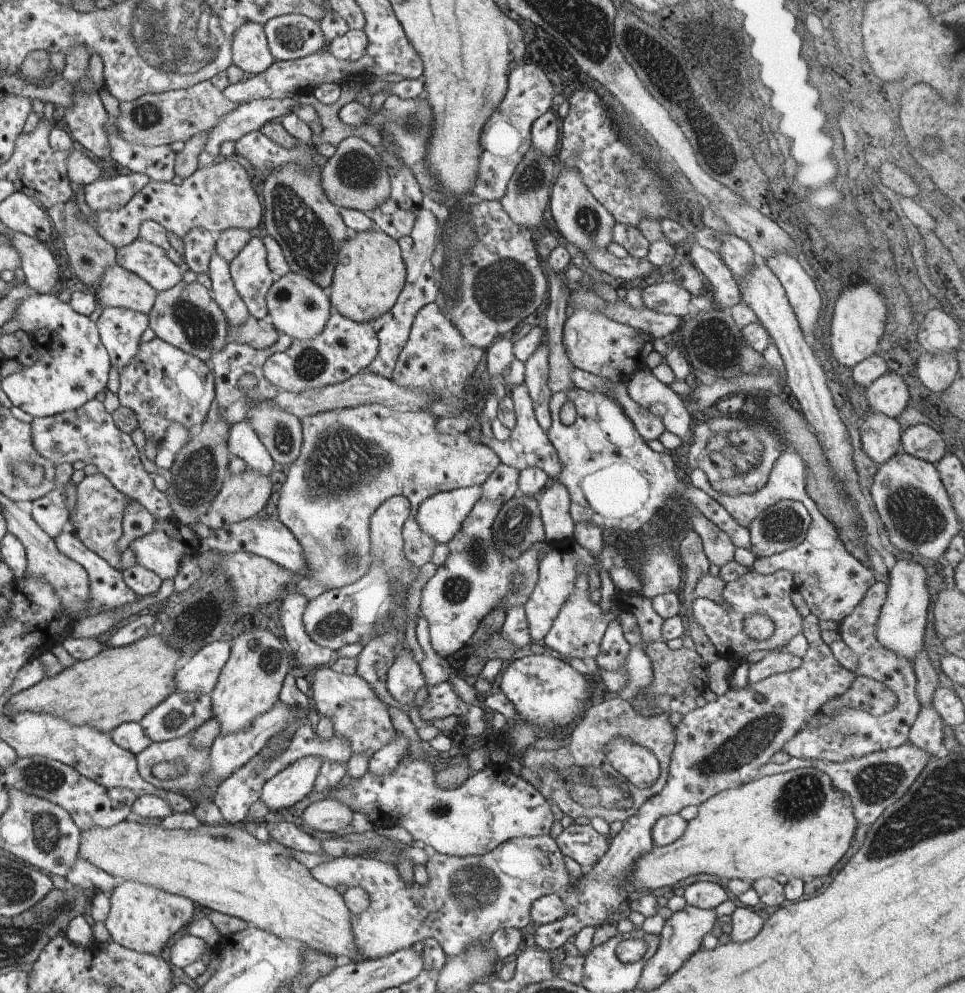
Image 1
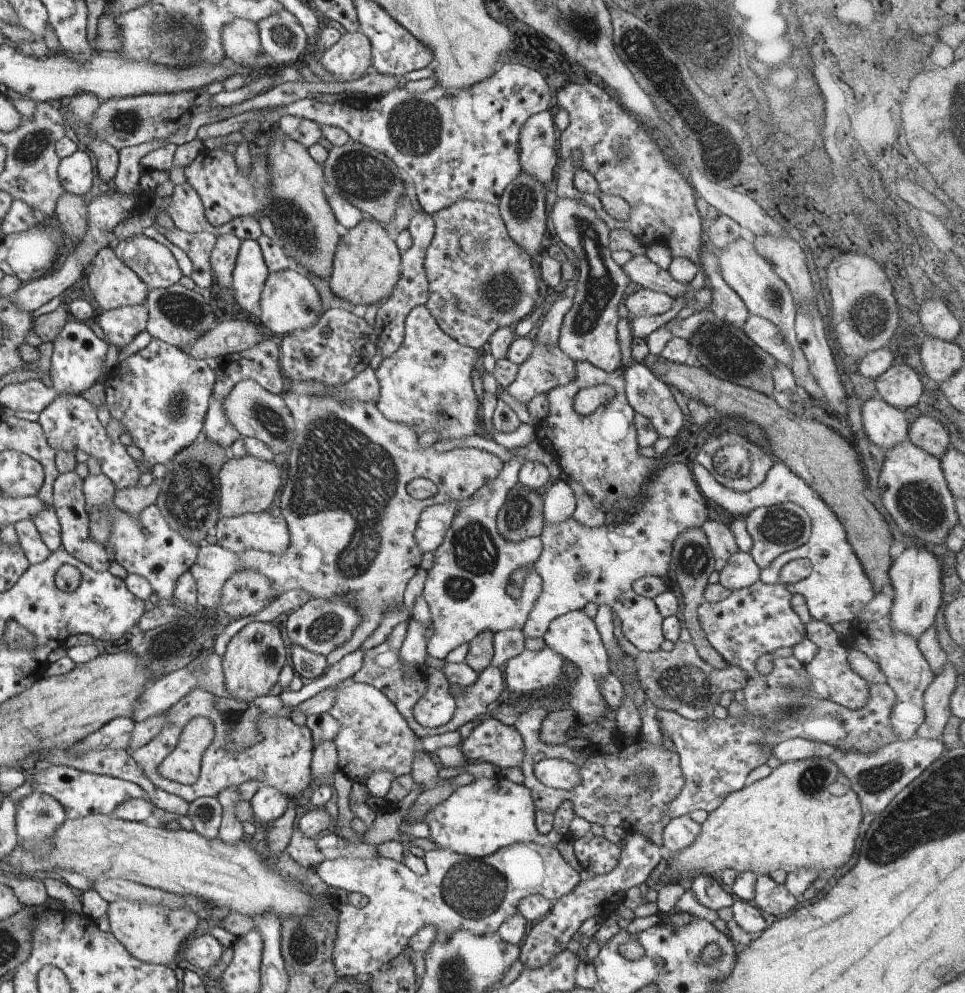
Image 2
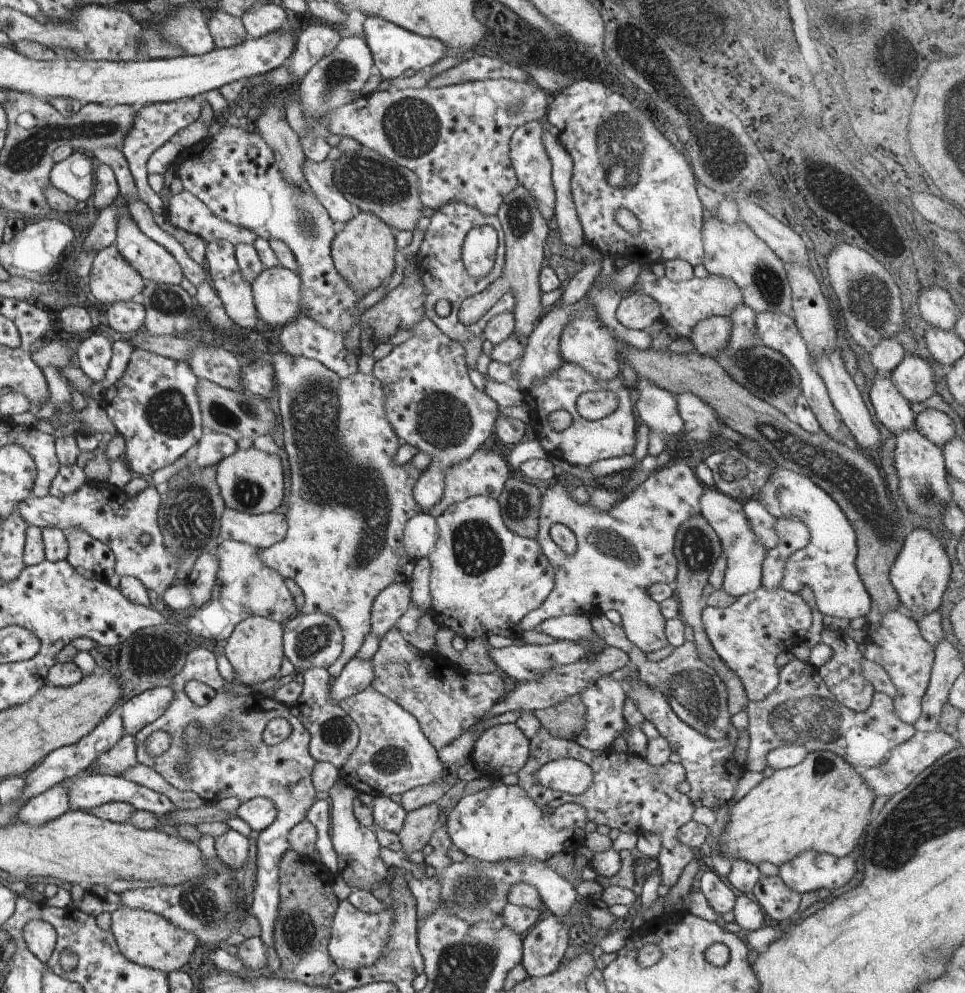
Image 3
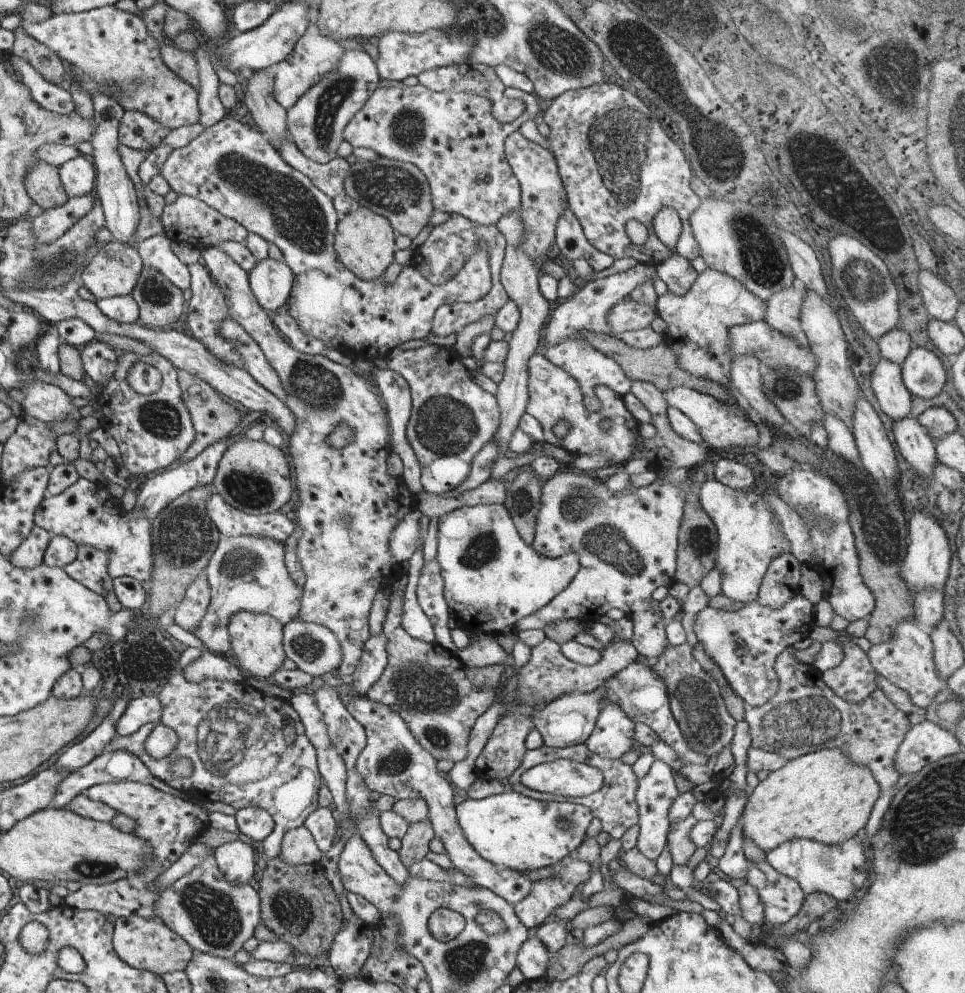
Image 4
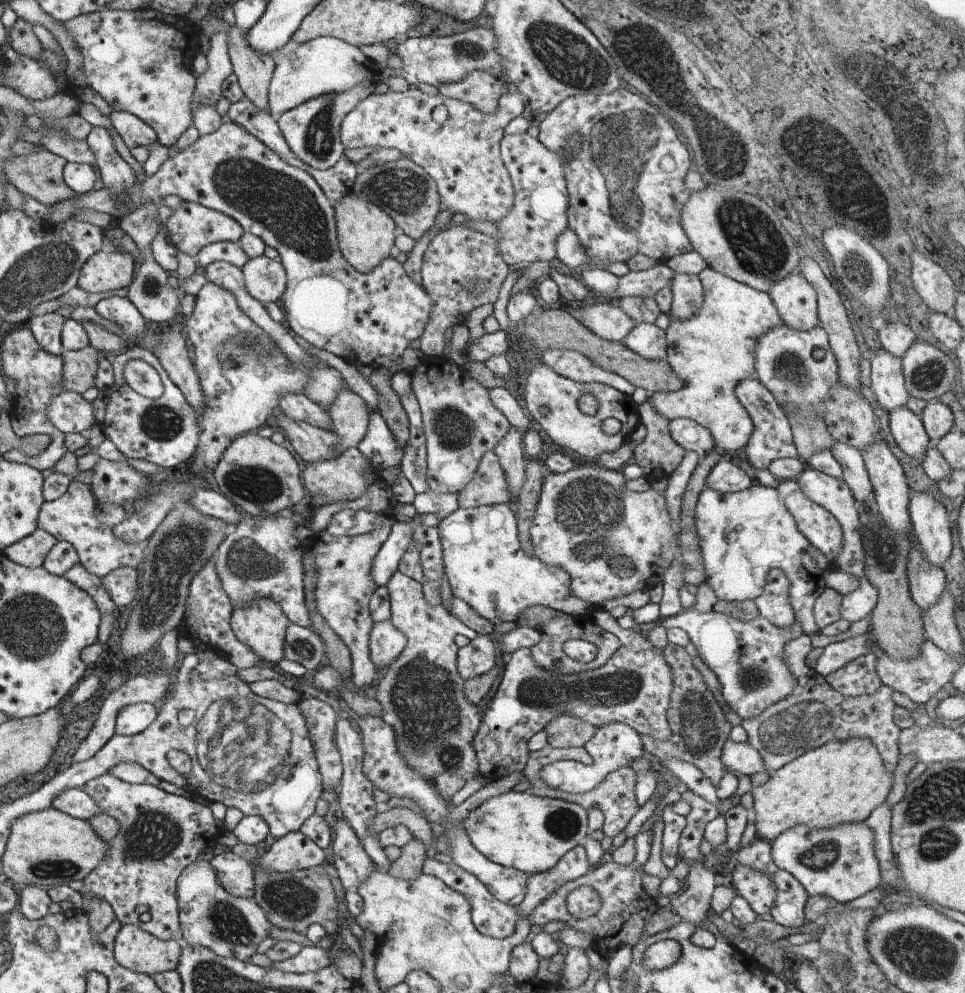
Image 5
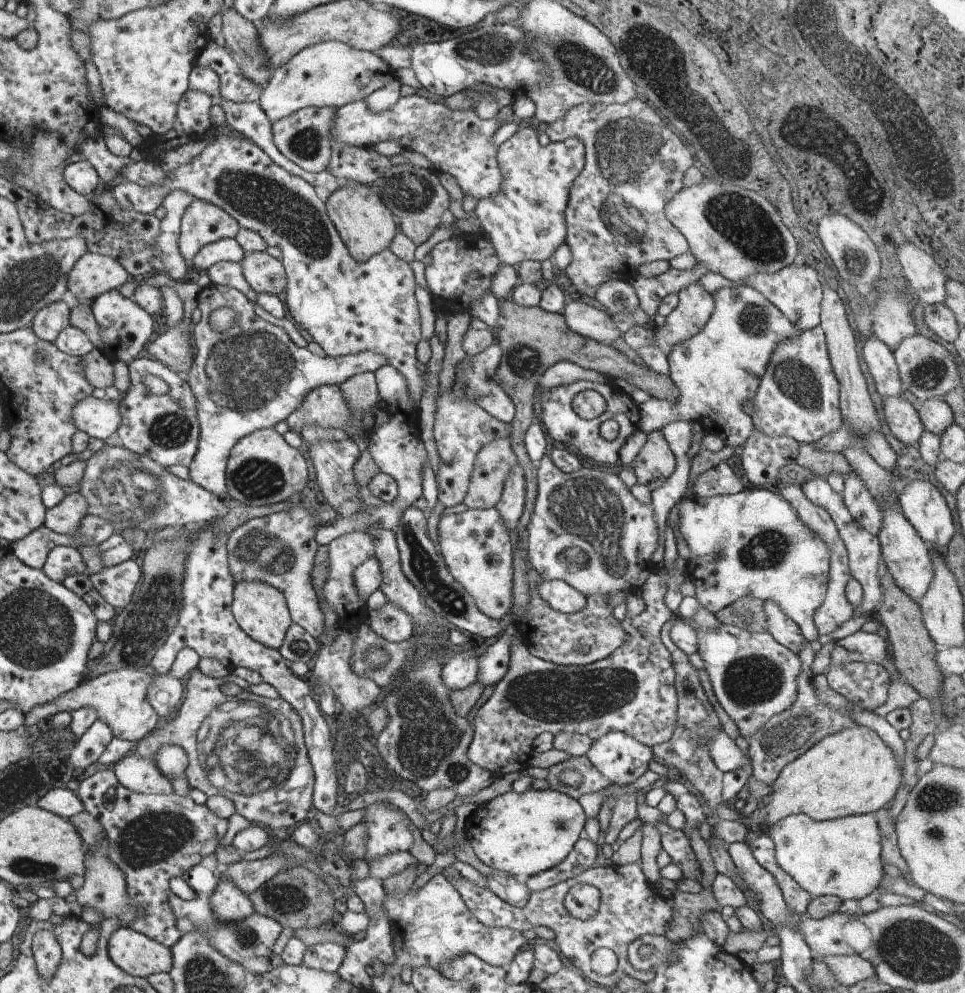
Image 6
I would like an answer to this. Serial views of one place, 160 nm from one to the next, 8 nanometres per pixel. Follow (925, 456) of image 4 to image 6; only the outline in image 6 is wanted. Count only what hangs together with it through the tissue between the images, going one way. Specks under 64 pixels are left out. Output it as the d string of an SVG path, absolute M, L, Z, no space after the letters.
M898 396L883 399L883 403L885 419L892 434L907 446L916 446L925 426L911 401Z

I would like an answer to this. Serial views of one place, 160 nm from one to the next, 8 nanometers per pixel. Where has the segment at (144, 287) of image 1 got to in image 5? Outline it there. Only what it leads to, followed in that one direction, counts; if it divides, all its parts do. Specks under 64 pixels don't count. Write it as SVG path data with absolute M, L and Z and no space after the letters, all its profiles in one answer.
M100 250L81 268L78 287L86 292L110 292L118 290L136 278L137 261L130 253L107 253Z

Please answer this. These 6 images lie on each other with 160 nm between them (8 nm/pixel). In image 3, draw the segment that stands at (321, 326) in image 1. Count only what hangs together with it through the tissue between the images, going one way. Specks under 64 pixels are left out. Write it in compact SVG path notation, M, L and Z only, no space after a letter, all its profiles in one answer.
M281 264L265 269L252 282L257 315L265 324L284 327L301 314L301 278Z

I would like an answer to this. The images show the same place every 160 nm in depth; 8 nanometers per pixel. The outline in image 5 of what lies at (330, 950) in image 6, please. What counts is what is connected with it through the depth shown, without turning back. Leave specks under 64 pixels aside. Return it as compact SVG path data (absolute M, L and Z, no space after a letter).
M315 944L306 945L302 950L291 959L272 963L269 966L271 969L278 969L289 973L307 973L323 969L330 965L330 956L325 949Z

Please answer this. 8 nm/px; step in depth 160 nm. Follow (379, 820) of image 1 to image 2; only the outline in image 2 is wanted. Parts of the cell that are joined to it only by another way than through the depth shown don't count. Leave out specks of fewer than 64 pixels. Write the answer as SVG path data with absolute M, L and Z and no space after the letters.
M501 774L493 779L475 779L470 784L458 787L450 797L440 801L422 818L410 818L414 808L411 804L406 810L404 821L412 825L417 822L426 823L429 827L429 837L438 849L467 857L484 858L494 854L500 848L512 846L520 842L534 842L541 846L554 846L558 842L572 838L570 823L574 820L574 809L570 804L564 804L554 811L554 823L548 834L540 834L536 829L534 813L537 809L532 800L531 792L522 784L514 783Z

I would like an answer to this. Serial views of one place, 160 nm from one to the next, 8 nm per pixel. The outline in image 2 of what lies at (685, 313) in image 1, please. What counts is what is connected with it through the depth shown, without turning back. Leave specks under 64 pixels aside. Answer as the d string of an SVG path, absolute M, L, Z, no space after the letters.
M642 288L622 300L622 310L628 310L629 316L648 316L657 318L671 308L674 299L666 293Z

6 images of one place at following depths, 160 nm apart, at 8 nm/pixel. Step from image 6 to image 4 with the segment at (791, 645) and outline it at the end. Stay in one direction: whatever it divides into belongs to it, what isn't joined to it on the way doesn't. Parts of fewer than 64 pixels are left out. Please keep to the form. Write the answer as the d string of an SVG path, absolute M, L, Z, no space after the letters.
M784 553L770 561L761 580L757 601L762 606L782 608L792 597L800 594L801 562L794 555Z

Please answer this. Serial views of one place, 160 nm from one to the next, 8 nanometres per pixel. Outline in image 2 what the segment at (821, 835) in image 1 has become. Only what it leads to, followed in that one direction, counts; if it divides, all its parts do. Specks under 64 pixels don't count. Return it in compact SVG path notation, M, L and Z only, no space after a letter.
M828 758L781 763L767 777L730 793L701 824L696 840L668 860L667 873L678 877L691 872L719 875L730 868L737 874L754 872L757 877L770 876L776 870L790 875L798 868L831 874L844 866L856 846L860 822L865 814L859 796L852 790L850 779Z

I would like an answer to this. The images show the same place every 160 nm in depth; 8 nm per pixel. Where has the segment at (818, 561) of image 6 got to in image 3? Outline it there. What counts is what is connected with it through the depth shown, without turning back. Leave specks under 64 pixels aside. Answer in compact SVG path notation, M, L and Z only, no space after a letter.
M704 486L704 492L700 497L699 507L704 518L709 520L721 540L722 555L726 557L727 565L723 580L723 589L733 597L741 597L749 592L754 592L761 587L761 568L766 549L756 539L756 535L748 523L742 509L743 503L732 498L715 486Z

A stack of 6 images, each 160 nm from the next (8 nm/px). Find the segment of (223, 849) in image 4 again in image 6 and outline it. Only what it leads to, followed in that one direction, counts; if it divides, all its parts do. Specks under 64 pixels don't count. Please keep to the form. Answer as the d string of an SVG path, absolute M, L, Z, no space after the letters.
M223 874L210 898L210 904L222 923L238 922L256 912L250 896L243 893L233 884L233 881L224 877Z

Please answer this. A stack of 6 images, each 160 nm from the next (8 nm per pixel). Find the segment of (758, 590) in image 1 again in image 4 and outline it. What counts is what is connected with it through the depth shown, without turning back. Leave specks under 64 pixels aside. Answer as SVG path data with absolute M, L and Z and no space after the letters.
M801 594L782 608L762 606L757 600L740 610L725 611L708 605L696 614L693 629L706 654L720 667L732 690L747 707L761 707L779 689L774 663L777 656L795 642L808 638L815 628L813 604Z

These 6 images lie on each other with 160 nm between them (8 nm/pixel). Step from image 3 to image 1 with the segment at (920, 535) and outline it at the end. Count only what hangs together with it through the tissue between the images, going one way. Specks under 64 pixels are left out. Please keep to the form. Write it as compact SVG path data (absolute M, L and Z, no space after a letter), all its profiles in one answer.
M904 558L897 560L895 566L889 570L887 597L877 624L878 642L912 662L924 647L924 630L928 622L928 606L930 606L926 578L928 578L926 570L918 562Z

